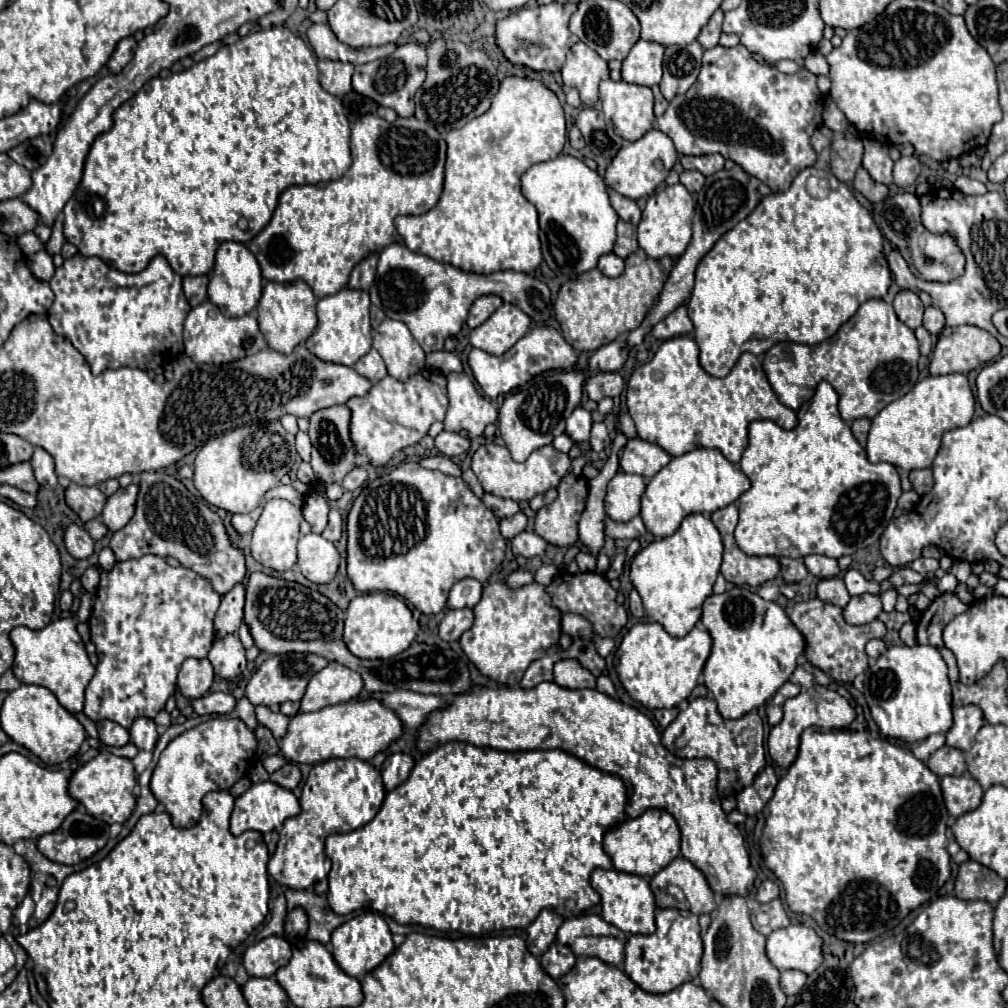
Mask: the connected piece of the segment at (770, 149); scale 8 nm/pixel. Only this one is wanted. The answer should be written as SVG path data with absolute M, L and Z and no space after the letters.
M742 44L734 48L714 46L704 52L698 80L686 94L676 94L666 112L658 118L658 130L672 138L680 154L722 154L734 160L750 176L766 182L772 192L788 190L796 174L808 166L814 166L818 154L810 146L812 132L822 124L822 96L816 88L816 76L802 68L798 74L782 74L780 70L760 64L752 58L752 52Z

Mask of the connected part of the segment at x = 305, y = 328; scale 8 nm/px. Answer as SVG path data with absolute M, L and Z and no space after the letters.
M302 280L278 284L278 282L266 282L262 290L262 298L256 306L258 312L258 326L266 338L266 344L282 354L290 354L294 346L306 342L306 338L314 332L318 318L316 318L316 296L310 290L310 286Z

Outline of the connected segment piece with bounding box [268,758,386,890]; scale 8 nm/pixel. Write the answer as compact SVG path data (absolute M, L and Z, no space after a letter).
M332 758L316 764L300 794L300 814L284 822L276 852L268 862L268 874L282 886L306 890L324 880L330 872L330 858L324 854L324 840L336 832L352 832L368 824L386 796L380 772L360 758Z

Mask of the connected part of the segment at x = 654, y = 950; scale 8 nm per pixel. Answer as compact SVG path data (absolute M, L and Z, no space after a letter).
M662 908L656 912L656 932L650 936L636 934L626 942L624 972L646 992L664 994L690 982L700 972L703 942L698 926L698 916L688 910Z

